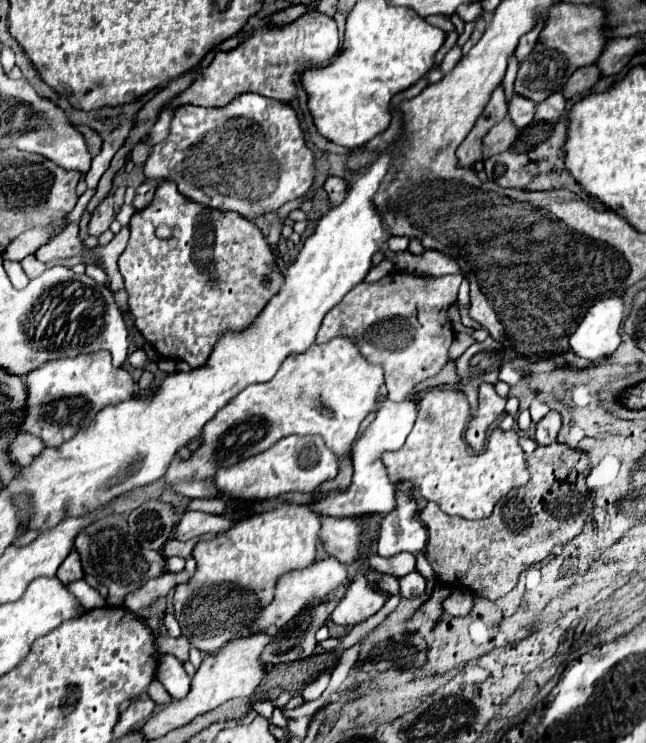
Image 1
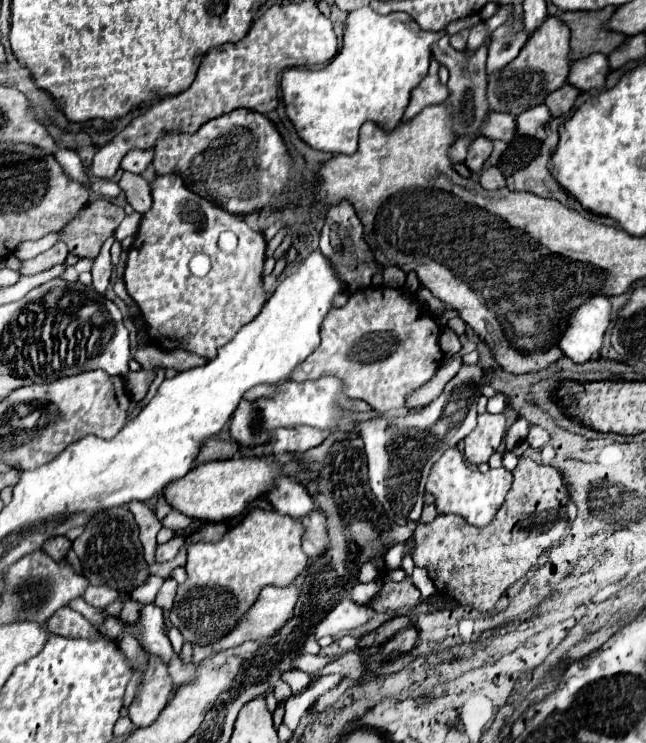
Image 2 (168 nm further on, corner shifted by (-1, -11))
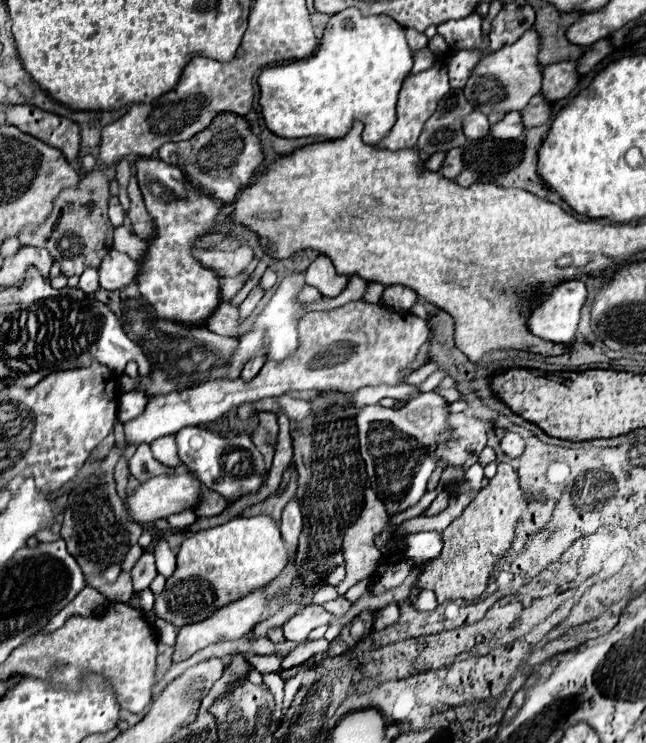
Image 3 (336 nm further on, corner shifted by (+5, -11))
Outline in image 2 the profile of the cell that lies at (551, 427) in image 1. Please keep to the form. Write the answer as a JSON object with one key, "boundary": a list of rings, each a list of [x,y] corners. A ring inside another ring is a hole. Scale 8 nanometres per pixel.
{"boundary":[[[533,426],[527,436],[527,442],[531,444],[531,448],[543,448],[549,440],[551,440],[551,434],[543,426]]]}

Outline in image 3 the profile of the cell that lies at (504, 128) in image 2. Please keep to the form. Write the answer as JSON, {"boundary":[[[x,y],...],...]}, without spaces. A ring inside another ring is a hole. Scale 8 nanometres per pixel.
{"boundary":[[[473,110],[473,112],[465,118],[463,128],[465,128],[465,136],[467,136],[469,140],[479,140],[479,138],[483,138],[483,136],[489,134],[489,120],[487,120],[487,116],[485,116],[483,112]]]}

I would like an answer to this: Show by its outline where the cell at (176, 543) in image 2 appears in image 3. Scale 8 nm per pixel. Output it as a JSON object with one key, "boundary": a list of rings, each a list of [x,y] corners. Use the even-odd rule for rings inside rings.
{"boundary":[[[147,550],[147,552],[143,552],[143,556],[137,560],[137,564],[135,564],[133,570],[131,570],[133,588],[135,588],[135,590],[145,590],[155,576],[157,576],[155,556],[153,556],[153,552]]]}

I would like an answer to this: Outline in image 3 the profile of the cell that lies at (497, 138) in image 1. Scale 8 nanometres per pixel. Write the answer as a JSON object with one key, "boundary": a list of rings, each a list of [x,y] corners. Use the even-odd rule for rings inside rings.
{"boundary":[[[453,148],[445,154],[443,166],[441,166],[441,174],[447,180],[455,180],[455,176],[463,170],[463,158],[461,158],[461,148]]]}

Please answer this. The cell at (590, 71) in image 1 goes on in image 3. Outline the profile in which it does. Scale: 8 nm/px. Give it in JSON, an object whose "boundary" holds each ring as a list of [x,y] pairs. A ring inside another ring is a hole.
{"boundary":[[[541,94],[533,96],[529,100],[529,104],[521,110],[521,120],[525,124],[525,128],[535,128],[545,124],[549,118],[549,104],[545,102],[545,98]]]}

